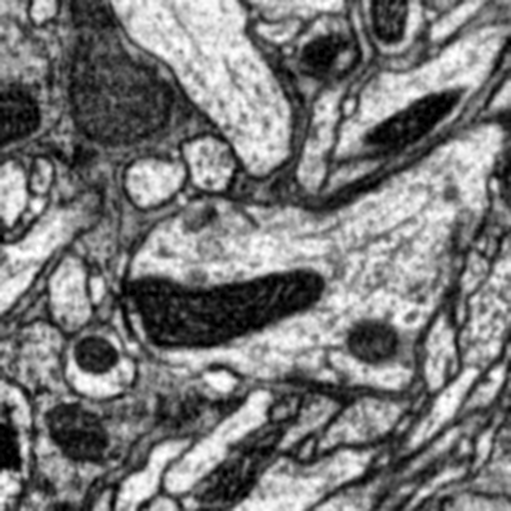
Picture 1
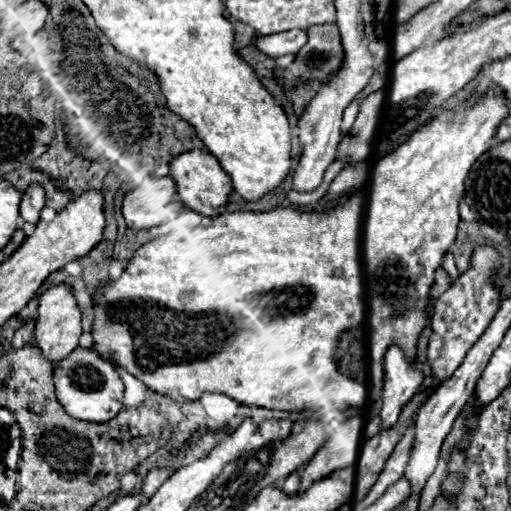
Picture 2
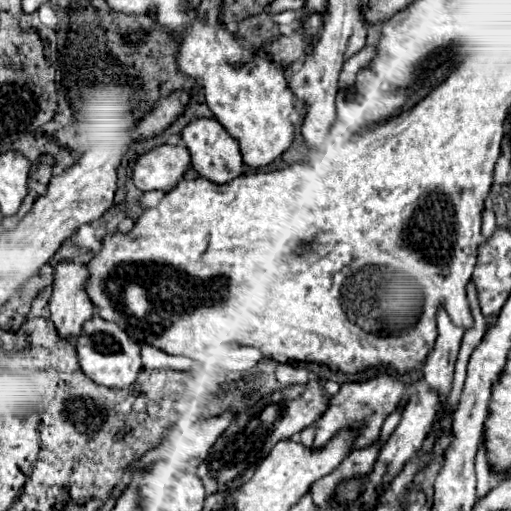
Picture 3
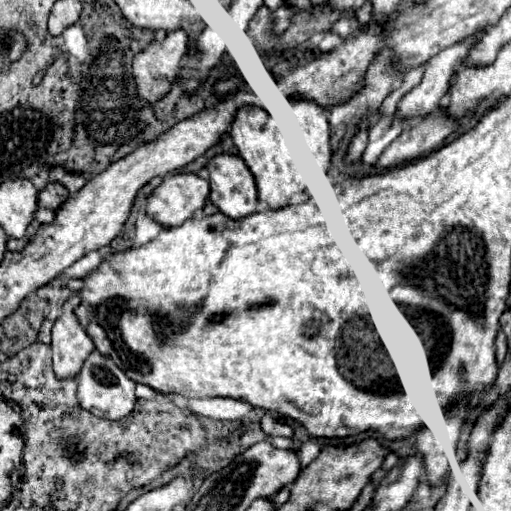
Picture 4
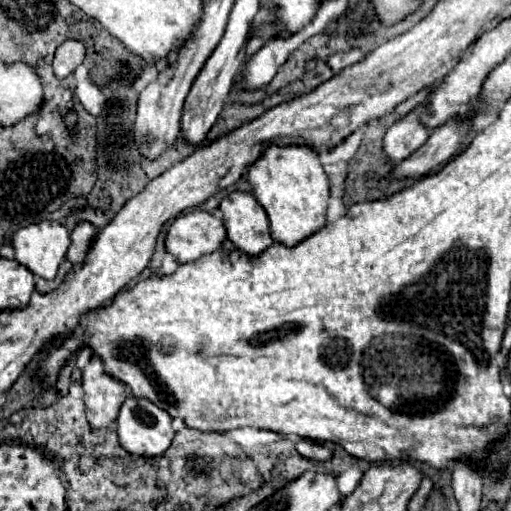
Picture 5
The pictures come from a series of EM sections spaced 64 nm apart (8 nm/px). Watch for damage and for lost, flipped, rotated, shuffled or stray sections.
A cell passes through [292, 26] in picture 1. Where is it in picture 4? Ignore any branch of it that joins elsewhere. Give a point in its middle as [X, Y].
[347, 27]

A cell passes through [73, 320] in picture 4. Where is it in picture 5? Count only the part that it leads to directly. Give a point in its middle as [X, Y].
[103, 395]

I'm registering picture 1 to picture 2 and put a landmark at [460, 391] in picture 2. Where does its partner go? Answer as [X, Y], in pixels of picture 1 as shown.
[496, 382]

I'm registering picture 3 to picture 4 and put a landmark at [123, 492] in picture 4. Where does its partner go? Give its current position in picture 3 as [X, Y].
[134, 464]

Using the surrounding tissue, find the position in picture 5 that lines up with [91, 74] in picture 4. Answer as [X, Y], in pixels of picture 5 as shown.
[100, 114]

